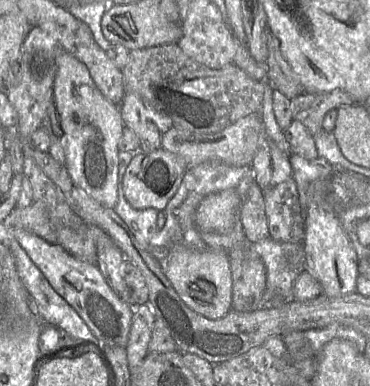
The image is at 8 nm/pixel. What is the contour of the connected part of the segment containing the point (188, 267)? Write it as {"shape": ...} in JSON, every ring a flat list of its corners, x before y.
{"shape":[[175,244,163,262,162,268,181,300,193,311,208,319,220,319,230,312,232,304,232,269,228,254,222,250,195,250]]}

